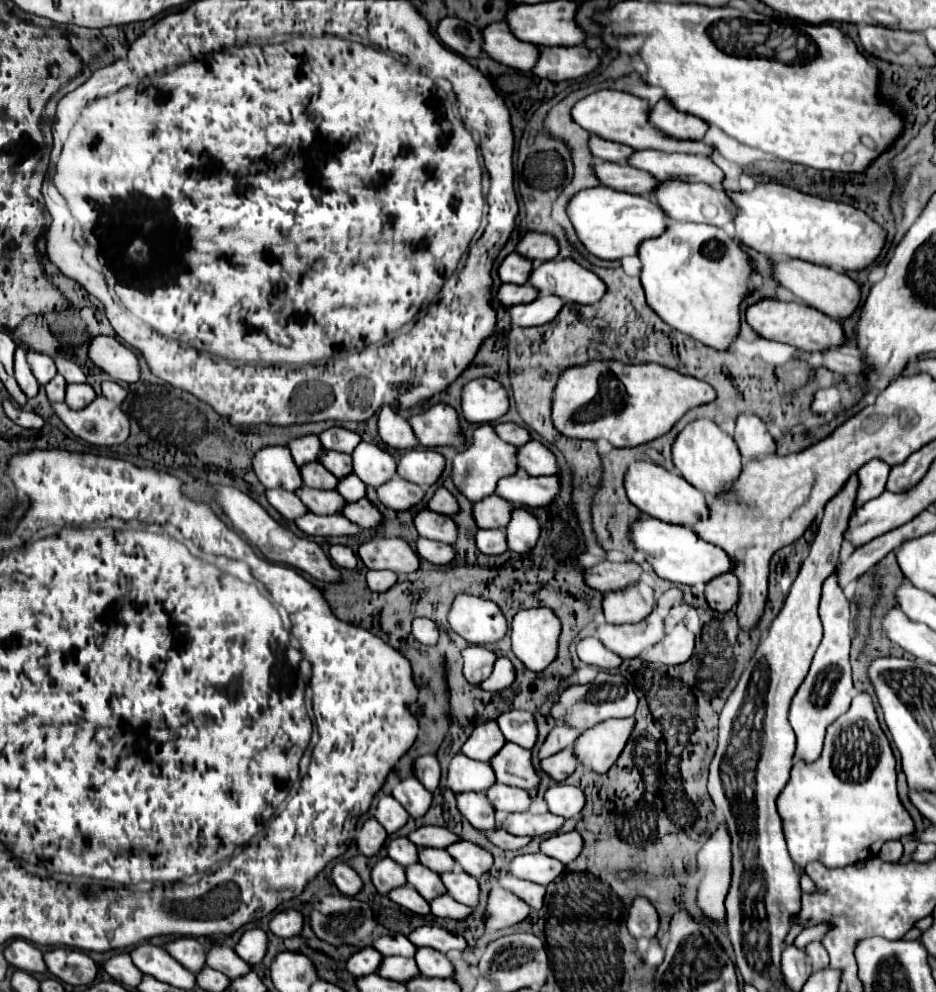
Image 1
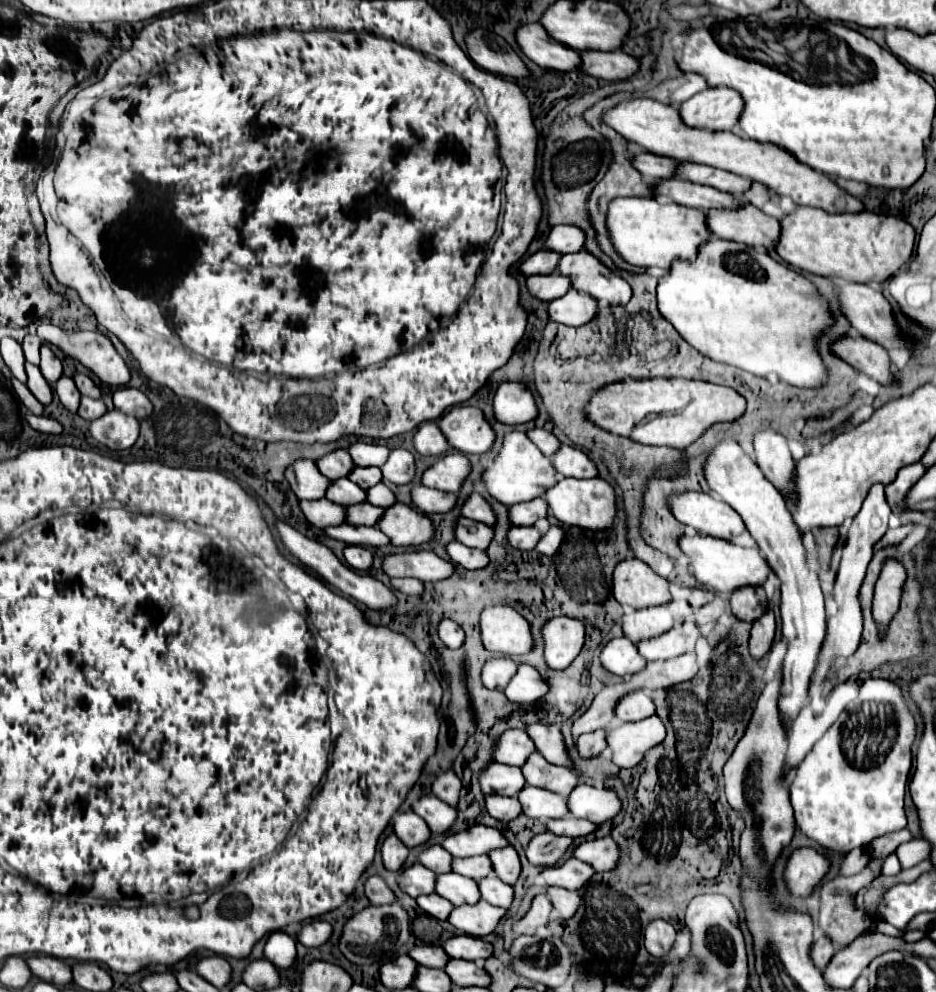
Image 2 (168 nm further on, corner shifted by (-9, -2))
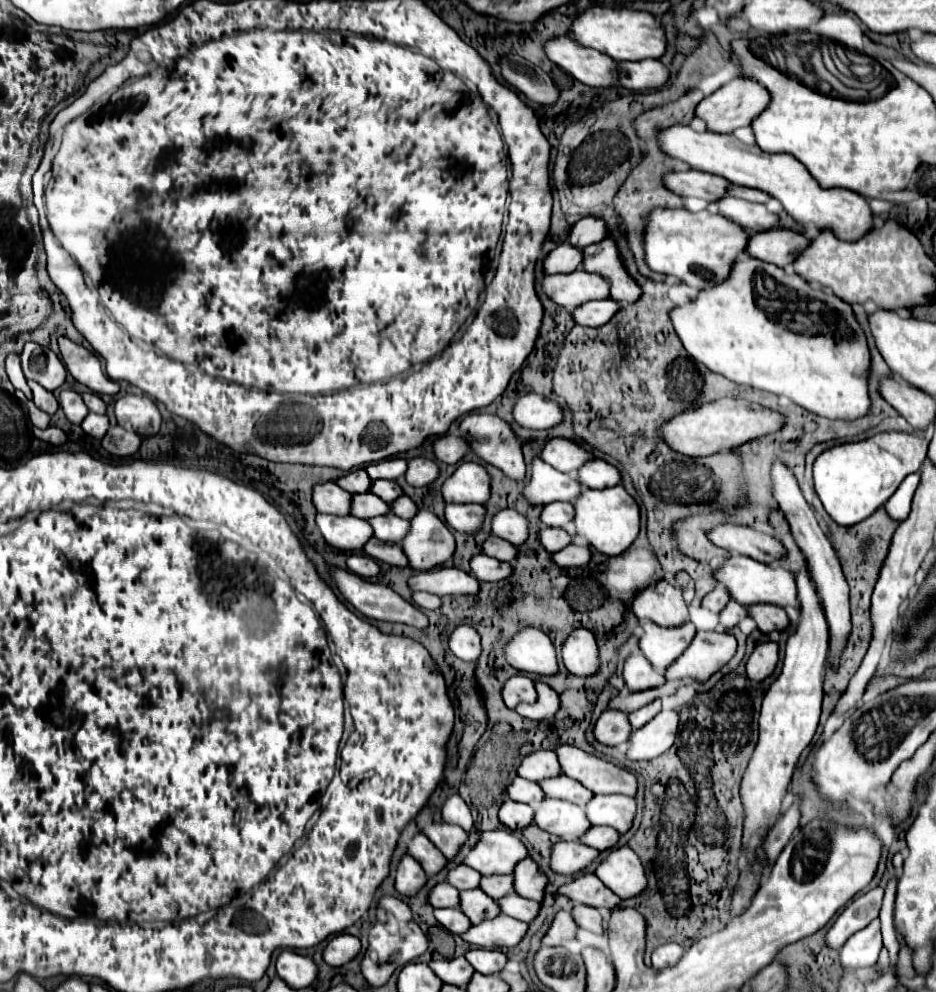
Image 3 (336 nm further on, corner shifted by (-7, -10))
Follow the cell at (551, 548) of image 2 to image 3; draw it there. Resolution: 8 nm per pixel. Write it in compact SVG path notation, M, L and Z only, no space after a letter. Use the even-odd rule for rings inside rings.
M571 544L571 546L555 552L553 560L561 568L581 568L581 566L587 566L591 562L591 550L589 550L589 546Z

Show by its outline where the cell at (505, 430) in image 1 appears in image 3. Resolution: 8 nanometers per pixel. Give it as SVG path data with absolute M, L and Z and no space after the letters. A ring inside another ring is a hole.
M551 438L545 444L543 452L541 452L541 460L551 464L559 472L575 474L583 466L585 460L587 462L595 460L595 456L583 444L579 444L577 440L571 440L571 438Z

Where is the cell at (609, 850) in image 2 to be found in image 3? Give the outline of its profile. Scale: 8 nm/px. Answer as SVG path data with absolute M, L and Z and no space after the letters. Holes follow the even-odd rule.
M629 846L613 848L607 854L607 858L597 866L595 874L621 900L635 898L647 886L645 868L643 868L639 856Z

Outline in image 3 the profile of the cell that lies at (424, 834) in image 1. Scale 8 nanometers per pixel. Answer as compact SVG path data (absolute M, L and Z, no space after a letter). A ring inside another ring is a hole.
M509 830L483 832L475 848L465 850L465 864L481 874L513 874L513 866L527 858L527 846Z

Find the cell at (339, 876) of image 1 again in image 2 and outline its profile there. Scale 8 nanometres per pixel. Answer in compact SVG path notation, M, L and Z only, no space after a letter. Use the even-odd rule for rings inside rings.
M371 876L365 880L363 884L365 888L365 896L369 898L371 904L381 906L381 904L393 904L395 902L395 894L387 888L387 884L383 882L383 878L379 876Z

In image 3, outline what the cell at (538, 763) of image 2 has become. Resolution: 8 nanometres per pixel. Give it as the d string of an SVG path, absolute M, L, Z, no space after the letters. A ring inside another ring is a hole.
M561 776L561 778L549 778L539 782L539 786L545 790L545 794L549 798L559 798L559 800L567 800L573 802L577 806L585 806L589 802L589 798L593 798L595 794L591 790L587 790L581 782L569 778L569 776Z

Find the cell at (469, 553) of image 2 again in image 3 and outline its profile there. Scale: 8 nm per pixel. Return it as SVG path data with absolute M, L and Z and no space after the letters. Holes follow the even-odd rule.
M477 554L471 558L471 574L475 574L481 582L499 582L513 574L513 566L509 562L501 562L487 554Z

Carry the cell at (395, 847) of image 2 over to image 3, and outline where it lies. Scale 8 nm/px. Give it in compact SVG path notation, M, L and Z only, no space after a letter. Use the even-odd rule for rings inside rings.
M403 856L399 862L397 880L395 880L395 888L399 890L399 894L415 896L425 884L427 884L427 874L423 872L421 864L411 856Z

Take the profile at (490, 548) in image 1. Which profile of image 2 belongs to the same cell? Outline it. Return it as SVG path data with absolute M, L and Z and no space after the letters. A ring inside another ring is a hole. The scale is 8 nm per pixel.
M513 526L507 532L507 544L517 550L533 550L541 538L541 530L535 526Z

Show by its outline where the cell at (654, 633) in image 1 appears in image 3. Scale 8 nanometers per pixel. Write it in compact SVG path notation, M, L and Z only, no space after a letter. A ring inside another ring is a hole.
M697 632L683 656L665 672L667 680L693 680L705 684L735 654L737 640L725 632Z

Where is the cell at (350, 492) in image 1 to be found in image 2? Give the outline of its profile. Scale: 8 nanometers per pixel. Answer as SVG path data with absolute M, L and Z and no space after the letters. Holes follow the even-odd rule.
M379 482L379 484L375 484L373 488L367 490L367 502L381 506L381 508L387 508L387 506L395 504L395 496L383 482Z

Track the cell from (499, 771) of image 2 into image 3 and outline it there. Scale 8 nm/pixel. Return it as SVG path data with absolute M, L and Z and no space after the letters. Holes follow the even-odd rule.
M519 776L509 786L507 796L511 800L515 800L515 802L525 802L525 804L531 804L531 806L537 806L537 802L543 802L545 800L545 792L541 790L539 784L529 782L525 778L519 778Z

